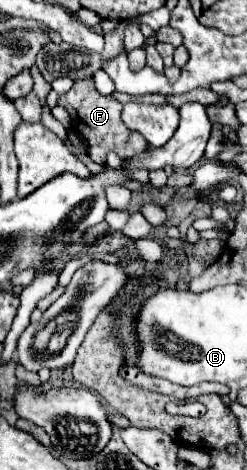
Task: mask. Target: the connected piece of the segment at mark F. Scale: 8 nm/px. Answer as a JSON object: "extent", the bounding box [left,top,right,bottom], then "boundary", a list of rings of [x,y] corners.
{"extent":[59,78,143,164],"boundary":[[[91,78],[75,80],[73,88],[69,92],[61,94],[59,106],[63,106],[71,114],[73,128],[89,142],[89,158],[93,162],[103,164],[109,150],[115,150],[121,158],[127,158],[133,152],[141,152],[143,150],[143,136],[139,132],[135,132],[135,130],[129,130],[121,122],[121,108],[123,108],[123,104],[119,104],[113,96],[99,94],[95,90]]]}

